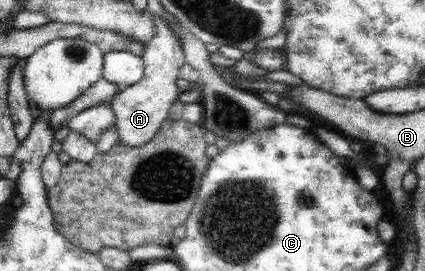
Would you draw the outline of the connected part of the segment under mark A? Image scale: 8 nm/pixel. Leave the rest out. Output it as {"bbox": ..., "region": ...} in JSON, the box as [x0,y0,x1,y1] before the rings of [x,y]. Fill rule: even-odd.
{"bbox":[110,16,185,148],"region":[[[156,16],[153,18],[156,32],[141,55],[145,64],[142,80],[133,86],[120,89],[118,95],[110,100],[110,105],[117,118],[117,142],[132,148],[146,144],[156,136],[161,124],[168,118],[170,106],[179,100],[182,93],[176,81],[179,78],[180,67],[185,63],[183,47],[179,37],[171,31],[171,26],[163,18]]]}

